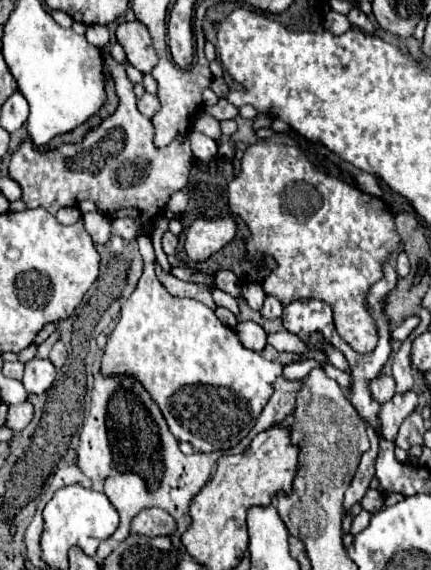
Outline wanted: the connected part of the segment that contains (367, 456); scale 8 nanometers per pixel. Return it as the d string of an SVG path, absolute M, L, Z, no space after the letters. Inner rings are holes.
M367 425L367 435L371 439L371 447L369 447L369 451L363 453L359 469L357 469L351 485L345 491L345 501L343 501L345 511L349 511L355 503L359 503L363 499L363 495L367 493L369 483L371 483L371 479L375 475L373 465L375 465L375 457L377 457L377 449L379 449L379 433L373 429L373 425Z

